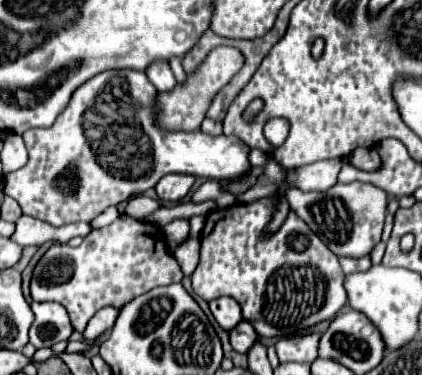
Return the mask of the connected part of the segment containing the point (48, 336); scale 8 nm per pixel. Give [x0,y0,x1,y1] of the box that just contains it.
[30,303,72,347]

